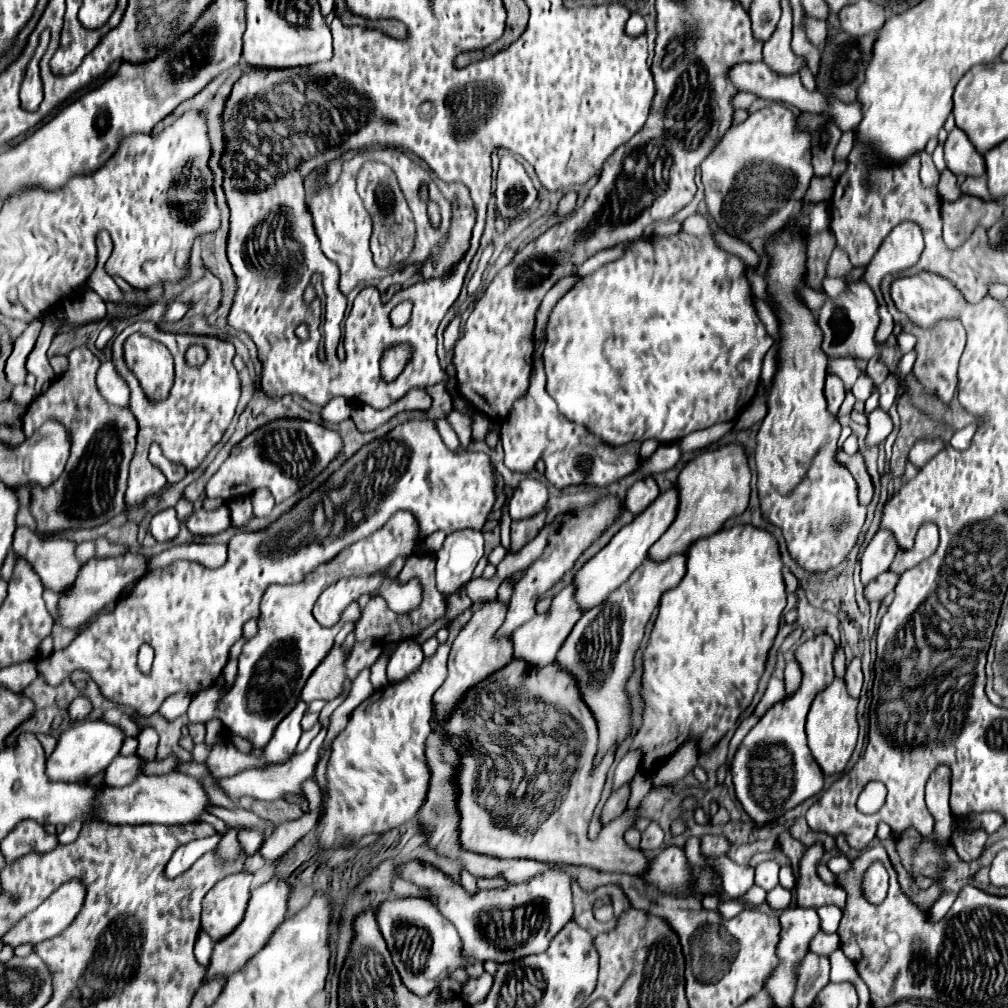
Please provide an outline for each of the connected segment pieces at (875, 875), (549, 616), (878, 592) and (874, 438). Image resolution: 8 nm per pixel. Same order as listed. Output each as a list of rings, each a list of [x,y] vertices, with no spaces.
[[[874,862],[868,868],[868,872],[866,872],[866,876],[864,876],[862,882],[864,896],[870,900],[870,903],[880,904],[886,897],[888,888],[889,875],[886,869],[880,862]]]
[[[566,586],[560,594],[554,596],[552,606],[548,612],[538,614],[536,618],[532,618],[528,624],[520,626],[514,634],[512,634],[512,642],[514,642],[514,658],[516,660],[524,660],[526,664],[532,664],[534,668],[544,668],[544,664],[552,664],[556,658],[558,648],[562,646],[562,642],[566,640],[566,636],[570,634],[572,626],[580,620],[580,616],[584,614],[584,610],[574,602],[572,598],[574,588]]]
[[[888,570],[888,572],[884,572],[884,574],[880,574],[876,580],[872,580],[870,584],[868,584],[868,588],[864,588],[864,596],[872,602],[872,600],[882,600],[886,594],[890,594],[894,588],[896,588],[896,584],[898,584],[898,574],[896,572],[892,572],[892,570]]]
[[[876,408],[874,412],[868,414],[868,434],[866,434],[868,448],[878,446],[880,442],[884,442],[890,432],[892,432],[892,420],[886,412]]]

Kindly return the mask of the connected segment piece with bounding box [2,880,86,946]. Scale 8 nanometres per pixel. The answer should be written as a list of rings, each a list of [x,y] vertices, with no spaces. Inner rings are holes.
[[[72,880],[72,882],[66,882],[62,884],[50,898],[46,898],[34,912],[26,914],[12,930],[8,930],[4,936],[2,936],[2,942],[4,944],[10,944],[10,946],[18,946],[18,944],[40,944],[44,940],[50,940],[52,936],[58,936],[60,932],[64,932],[72,920],[76,918],[78,912],[80,912],[84,898],[86,895],[86,888],[80,880]]]

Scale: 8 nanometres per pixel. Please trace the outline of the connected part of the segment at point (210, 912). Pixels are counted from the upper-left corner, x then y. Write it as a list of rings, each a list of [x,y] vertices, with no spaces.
[[[234,872],[216,882],[202,900],[202,930],[206,930],[214,942],[230,934],[242,920],[246,902],[250,898],[250,872]]]

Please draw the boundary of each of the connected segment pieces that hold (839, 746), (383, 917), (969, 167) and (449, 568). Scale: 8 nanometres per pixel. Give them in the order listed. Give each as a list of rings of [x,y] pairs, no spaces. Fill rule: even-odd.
[[[836,678],[812,702],[812,708],[806,720],[806,736],[808,736],[808,746],[812,750],[812,756],[824,774],[840,774],[854,752],[856,738],[858,738],[856,706],[858,706],[858,700],[854,700],[846,692],[846,684],[840,678]]]
[[[414,896],[386,900],[380,904],[376,920],[388,944],[388,950],[392,952],[402,982],[418,996],[426,996],[428,992],[432,992],[456,966],[466,966],[470,977],[475,979],[485,972],[484,966],[479,961],[468,958],[466,960],[461,955],[462,942],[456,928],[444,916],[440,916],[438,908],[432,906],[430,900]]]
[[[954,128],[948,134],[948,140],[944,144],[944,160],[954,174],[982,176],[986,170],[982,154],[976,152],[972,142],[960,128]]]
[[[460,530],[460,532],[452,532],[446,536],[442,548],[436,552],[436,586],[440,592],[444,594],[454,594],[458,592],[474,574],[474,568],[478,564],[478,560],[484,554],[484,538],[480,530]]]

